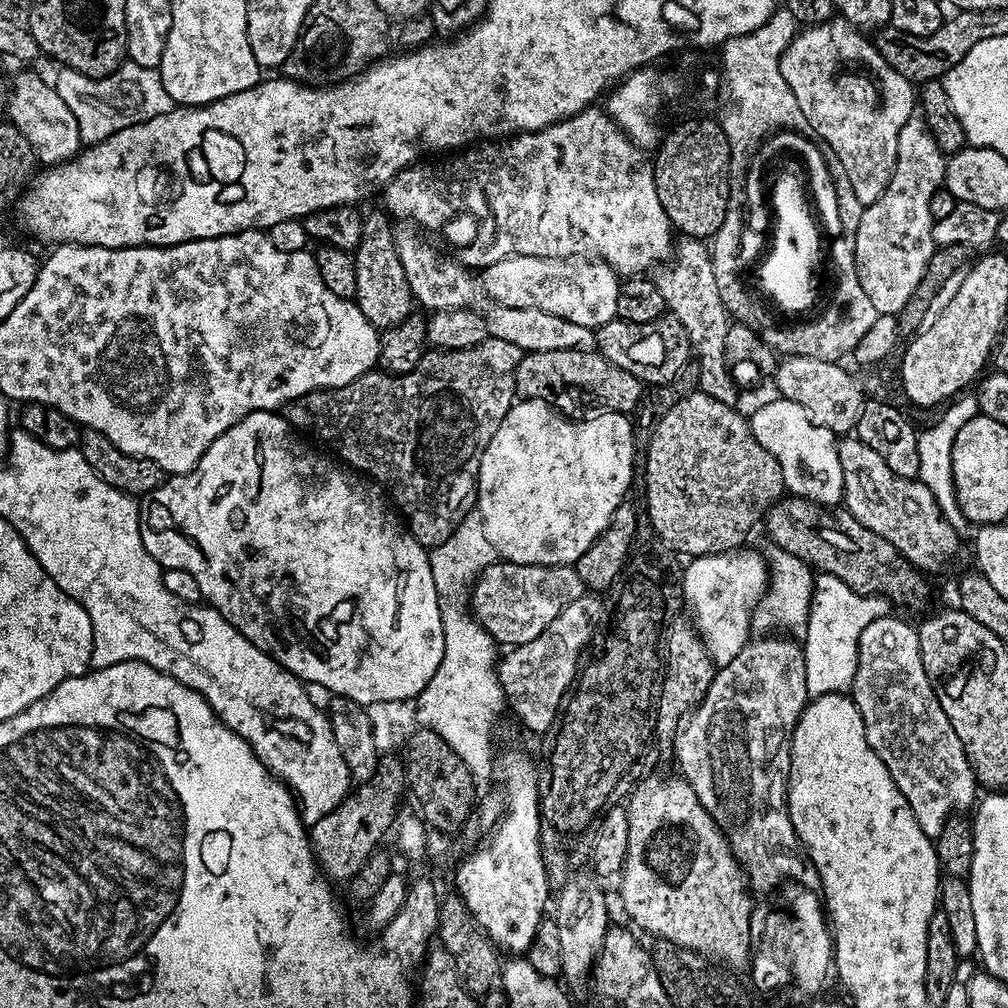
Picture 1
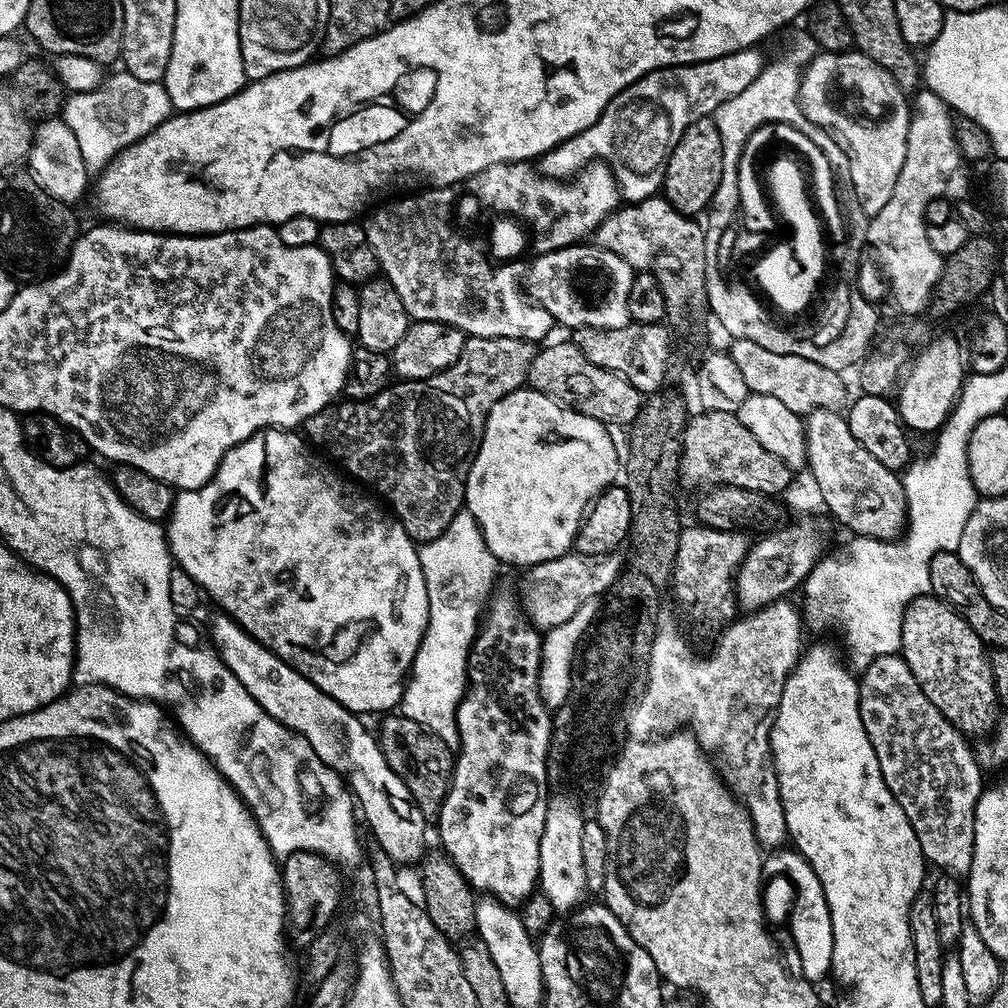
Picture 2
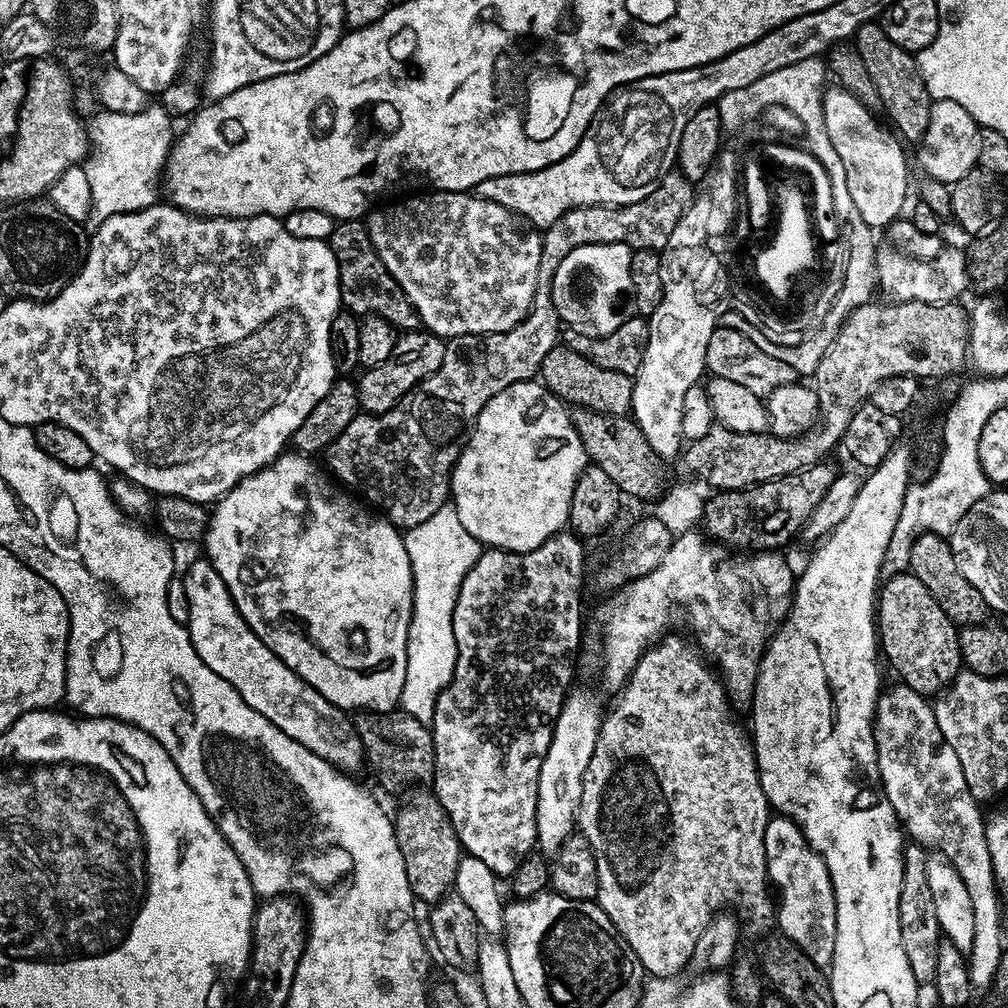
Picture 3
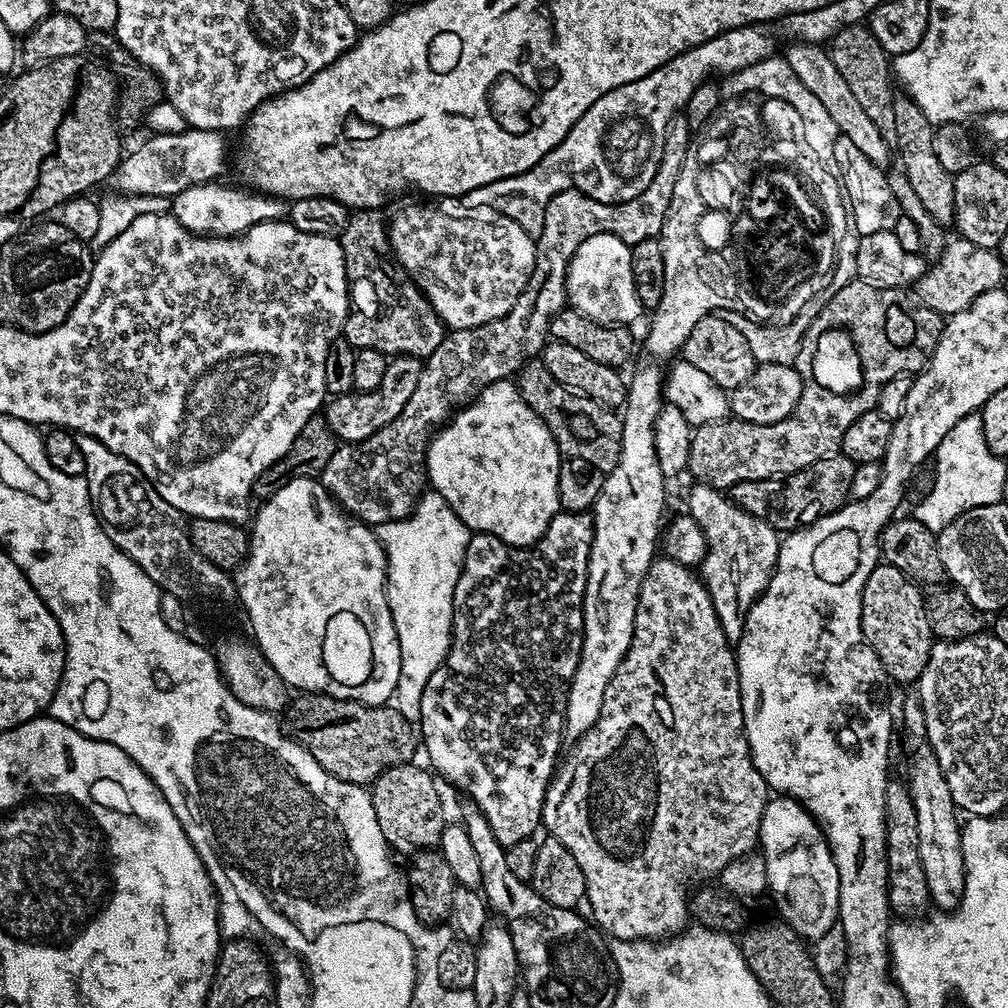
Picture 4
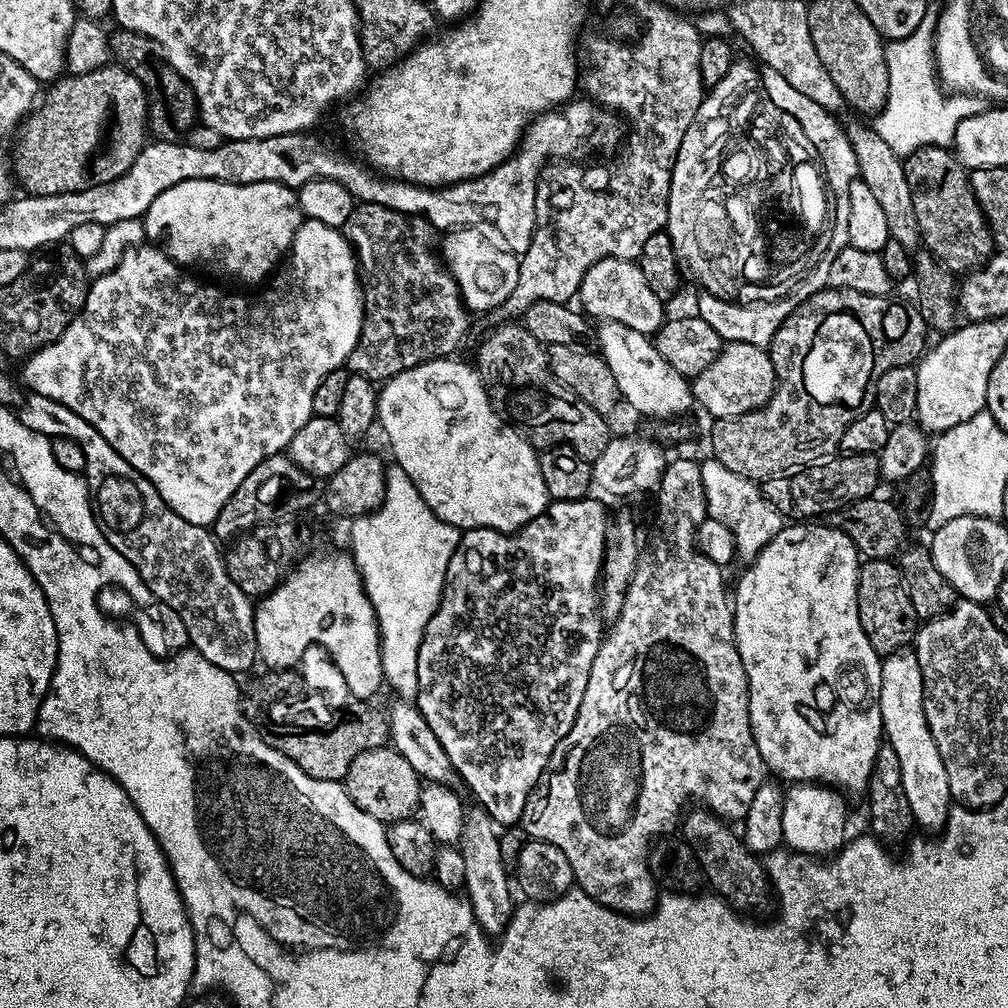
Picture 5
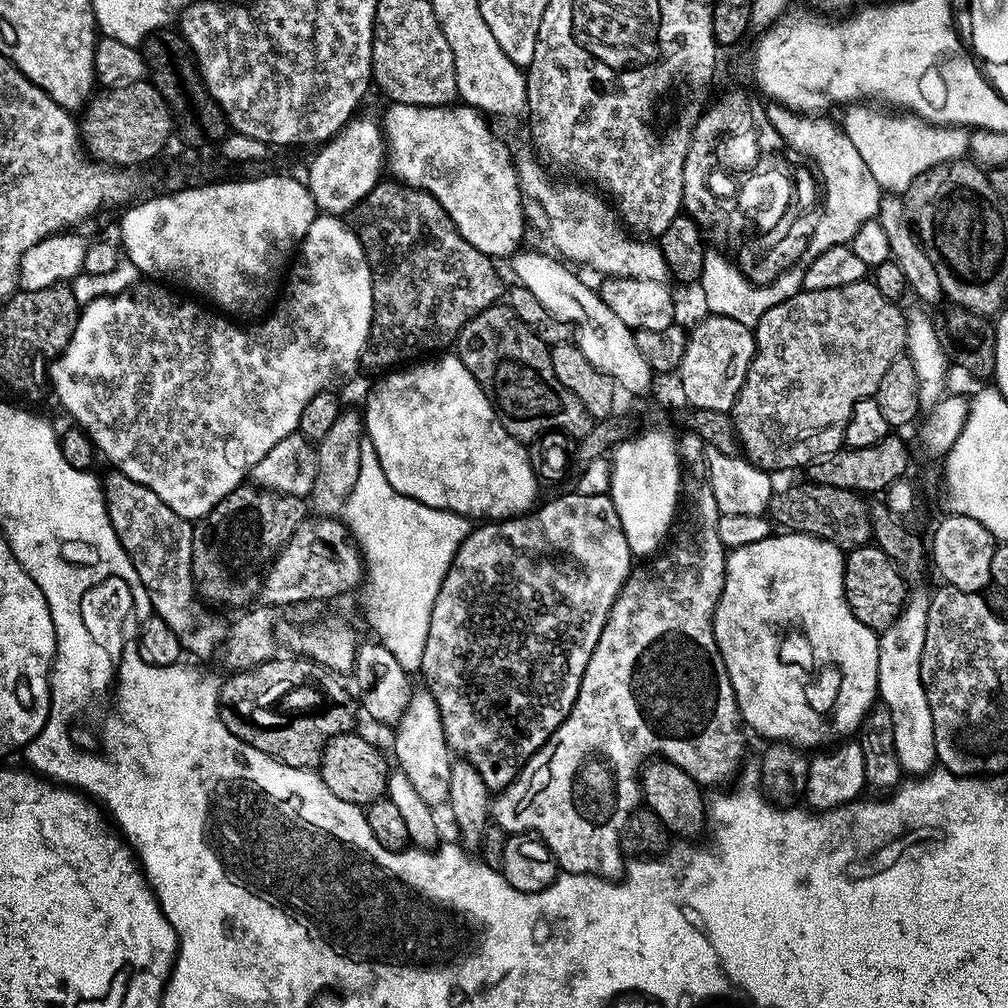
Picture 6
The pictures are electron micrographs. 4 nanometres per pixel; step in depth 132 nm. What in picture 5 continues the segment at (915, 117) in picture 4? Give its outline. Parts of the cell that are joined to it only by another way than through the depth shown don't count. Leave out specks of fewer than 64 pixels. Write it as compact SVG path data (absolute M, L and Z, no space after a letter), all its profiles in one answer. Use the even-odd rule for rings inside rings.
M919 148L904 160L923 247L953 274L967 274L987 264L994 252L992 232L974 198L969 175L969 169L948 148Z

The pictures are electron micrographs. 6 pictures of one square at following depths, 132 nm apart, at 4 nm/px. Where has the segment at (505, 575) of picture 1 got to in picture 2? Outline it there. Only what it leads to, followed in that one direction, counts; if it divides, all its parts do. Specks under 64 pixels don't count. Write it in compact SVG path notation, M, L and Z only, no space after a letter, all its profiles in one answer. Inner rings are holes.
M619 551L605 556L582 556L569 554L533 564L523 573L524 581L518 584L518 599L524 615L538 630L547 630L562 626L566 618L571 618L578 611L582 602L590 602L596 597L603 597L615 585L624 570L625 557Z

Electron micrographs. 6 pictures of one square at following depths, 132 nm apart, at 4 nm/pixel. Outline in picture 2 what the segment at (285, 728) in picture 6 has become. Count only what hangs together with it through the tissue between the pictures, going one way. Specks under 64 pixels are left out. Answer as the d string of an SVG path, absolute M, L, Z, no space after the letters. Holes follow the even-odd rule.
M388 714L381 720L384 721L380 724L380 732L378 730L378 741L390 769L406 784L426 820L439 821L440 807L448 793L448 784L452 780L453 749L449 748L442 738L404 715Z

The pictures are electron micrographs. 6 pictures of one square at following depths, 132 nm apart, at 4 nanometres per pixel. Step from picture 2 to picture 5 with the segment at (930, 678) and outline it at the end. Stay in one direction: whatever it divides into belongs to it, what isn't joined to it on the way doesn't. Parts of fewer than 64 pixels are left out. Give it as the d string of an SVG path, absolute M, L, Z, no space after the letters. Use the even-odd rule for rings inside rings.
M865 559L861 563L856 597L862 630L866 638L870 638L870 646L874 646L874 650L880 653L881 657L907 649L915 641L918 621L914 614L914 606L910 606L904 577L892 560Z

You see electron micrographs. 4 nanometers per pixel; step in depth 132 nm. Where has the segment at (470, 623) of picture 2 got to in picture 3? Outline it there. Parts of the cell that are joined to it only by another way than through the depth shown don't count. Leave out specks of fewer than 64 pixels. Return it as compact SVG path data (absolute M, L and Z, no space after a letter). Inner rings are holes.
M451 502L426 522L403 533L406 554L410 554L412 571L412 621L406 646L406 682L402 686L399 707L418 722L431 725L438 694L452 681L456 665L454 606L466 574L478 562L480 541L462 526L458 510Z

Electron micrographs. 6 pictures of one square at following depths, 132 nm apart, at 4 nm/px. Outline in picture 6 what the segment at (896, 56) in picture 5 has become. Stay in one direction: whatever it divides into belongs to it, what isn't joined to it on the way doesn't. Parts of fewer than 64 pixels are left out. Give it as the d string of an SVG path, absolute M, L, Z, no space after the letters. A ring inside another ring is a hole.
M860 102L845 107L842 127L846 138L850 138L858 154L862 154L870 174L874 174L874 182L878 182L885 193L902 194L918 174L951 160L963 160L969 155L969 129L929 124L918 116L897 114L892 110L871 112L868 108L871 107Z

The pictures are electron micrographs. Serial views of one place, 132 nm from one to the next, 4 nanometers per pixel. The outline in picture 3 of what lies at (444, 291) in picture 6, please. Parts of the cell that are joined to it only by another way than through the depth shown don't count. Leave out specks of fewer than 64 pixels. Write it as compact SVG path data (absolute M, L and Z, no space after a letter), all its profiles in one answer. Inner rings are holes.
M363 219L341 220L326 242L332 248L338 262L340 279L340 302L347 311L357 318L381 316L393 324L397 330L416 330L421 327L420 315L412 311L412 303L406 298L402 286L386 270L374 242L370 242L367 223Z

